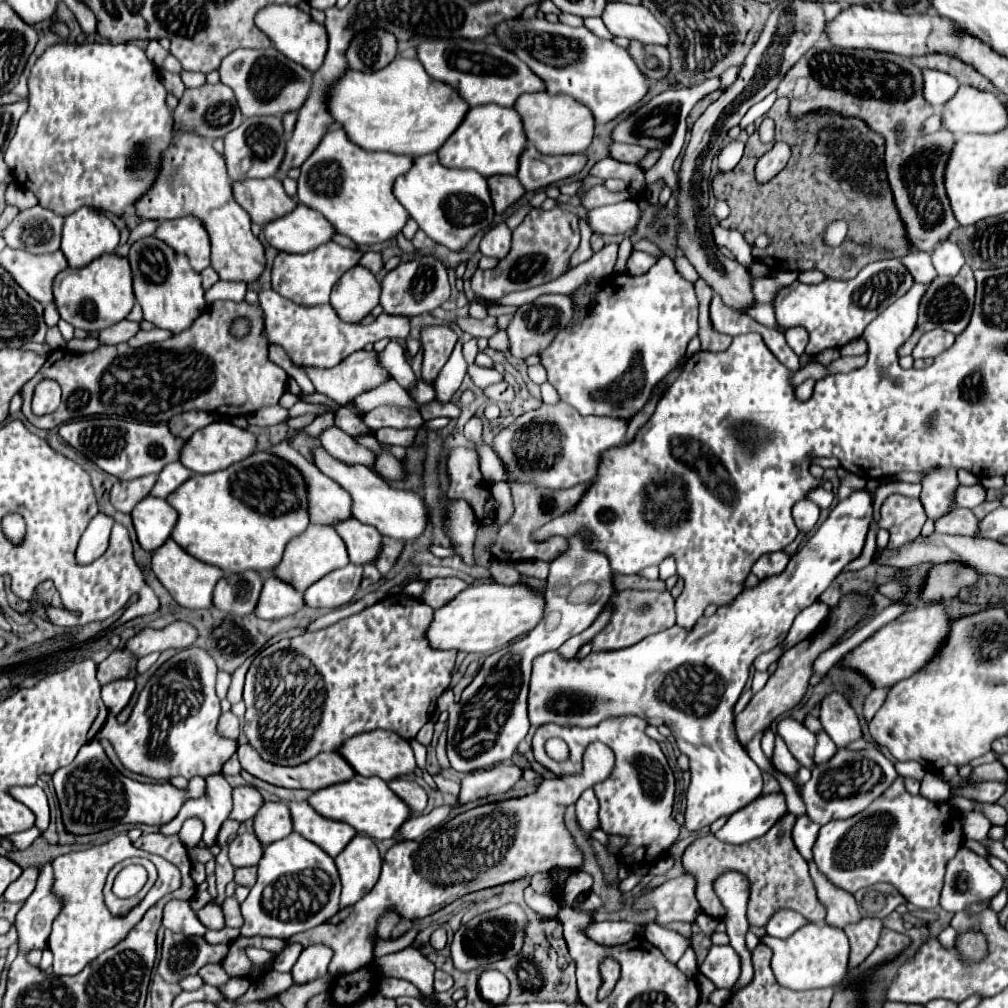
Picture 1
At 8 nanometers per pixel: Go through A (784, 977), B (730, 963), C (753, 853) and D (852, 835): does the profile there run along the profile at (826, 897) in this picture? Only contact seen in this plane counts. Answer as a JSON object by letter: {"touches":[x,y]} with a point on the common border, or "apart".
{"A":{"touches":[833,927]},"B":"apart","C":{"touches":[816,892]},"D":{"touches":[831,882]}}

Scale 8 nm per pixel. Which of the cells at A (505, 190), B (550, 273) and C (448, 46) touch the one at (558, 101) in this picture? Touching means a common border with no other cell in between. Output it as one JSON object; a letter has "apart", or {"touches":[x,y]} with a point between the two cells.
{"A":"apart","B":"apart","C":{"touches":[527,92]}}

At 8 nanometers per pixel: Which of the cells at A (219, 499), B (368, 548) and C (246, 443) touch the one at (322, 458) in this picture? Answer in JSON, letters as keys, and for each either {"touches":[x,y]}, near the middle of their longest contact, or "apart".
{"A":"apart","B":{"touches":[367,524]},"C":"apart"}

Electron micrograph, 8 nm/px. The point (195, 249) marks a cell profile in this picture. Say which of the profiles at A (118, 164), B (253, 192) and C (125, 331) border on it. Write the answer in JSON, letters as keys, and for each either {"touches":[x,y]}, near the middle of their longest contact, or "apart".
{"A":"apart","B":"apart","C":"apart"}

